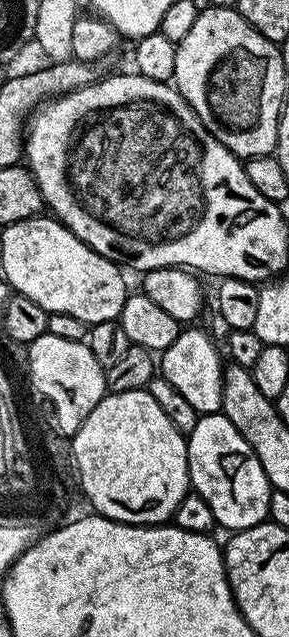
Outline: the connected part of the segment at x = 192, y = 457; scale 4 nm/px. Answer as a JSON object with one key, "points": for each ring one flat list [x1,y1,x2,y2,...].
{"points":[[220,413,201,415,195,429,191,429,191,433,187,436,187,442,189,445,187,449,189,481,192,490,197,491,199,497,203,497,203,501,207,501,207,505,211,505,214,520,220,526,222,523,227,529,226,532,232,533,251,529,269,519,269,493,271,488,267,481,267,473,263,473,263,465,259,465,259,457,255,457,251,445,247,445,247,441,243,441,239,429,235,429,235,425,231,425,231,421,227,421,225,415]]}

